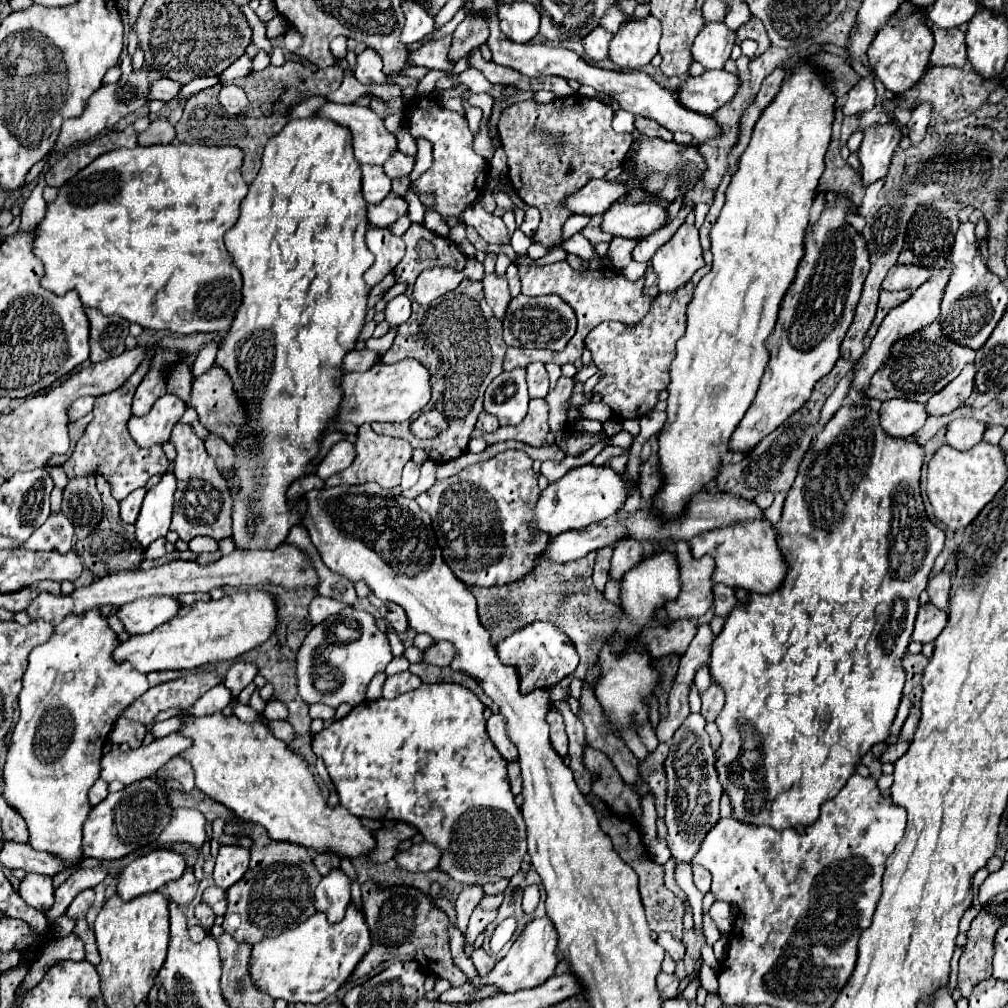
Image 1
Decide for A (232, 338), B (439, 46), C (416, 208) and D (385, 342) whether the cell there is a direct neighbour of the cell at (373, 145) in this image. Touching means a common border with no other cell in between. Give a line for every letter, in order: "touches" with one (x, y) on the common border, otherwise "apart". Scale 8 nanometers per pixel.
A: touches (347, 131)
B: apart
C: apart
D: apart

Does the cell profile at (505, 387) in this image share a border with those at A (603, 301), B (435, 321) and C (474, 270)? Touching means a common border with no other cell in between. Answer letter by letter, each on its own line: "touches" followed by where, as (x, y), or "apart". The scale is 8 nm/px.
A: touches (514, 368)
B: touches (486, 388)
C: apart

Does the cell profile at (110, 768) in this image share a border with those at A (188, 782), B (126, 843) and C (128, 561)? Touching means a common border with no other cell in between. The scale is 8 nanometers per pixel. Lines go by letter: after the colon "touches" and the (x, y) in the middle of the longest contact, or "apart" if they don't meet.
A: touches (165, 764)
B: touches (139, 780)
C: apart

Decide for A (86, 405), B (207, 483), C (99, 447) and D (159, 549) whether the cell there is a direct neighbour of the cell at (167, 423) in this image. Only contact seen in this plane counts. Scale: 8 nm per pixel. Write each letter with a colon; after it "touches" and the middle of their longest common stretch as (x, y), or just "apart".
A: apart
B: touches (172, 431)
C: touches (135, 440)
D: apart

